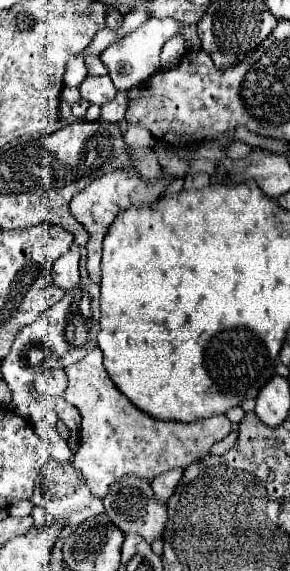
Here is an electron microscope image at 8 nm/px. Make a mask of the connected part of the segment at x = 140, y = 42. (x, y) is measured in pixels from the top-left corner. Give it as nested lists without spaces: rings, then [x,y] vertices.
[[[149,18],[143,22],[135,32],[123,36],[121,40],[113,42],[103,54],[101,60],[109,68],[109,78],[113,80],[117,90],[131,90],[147,82],[155,72],[159,72],[159,54],[167,40],[181,32],[181,22],[175,18]]]

